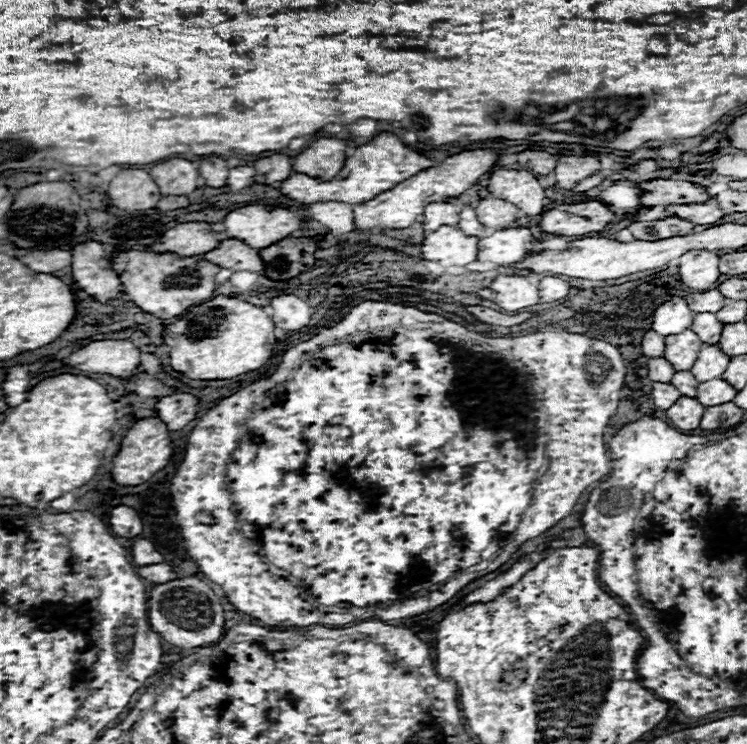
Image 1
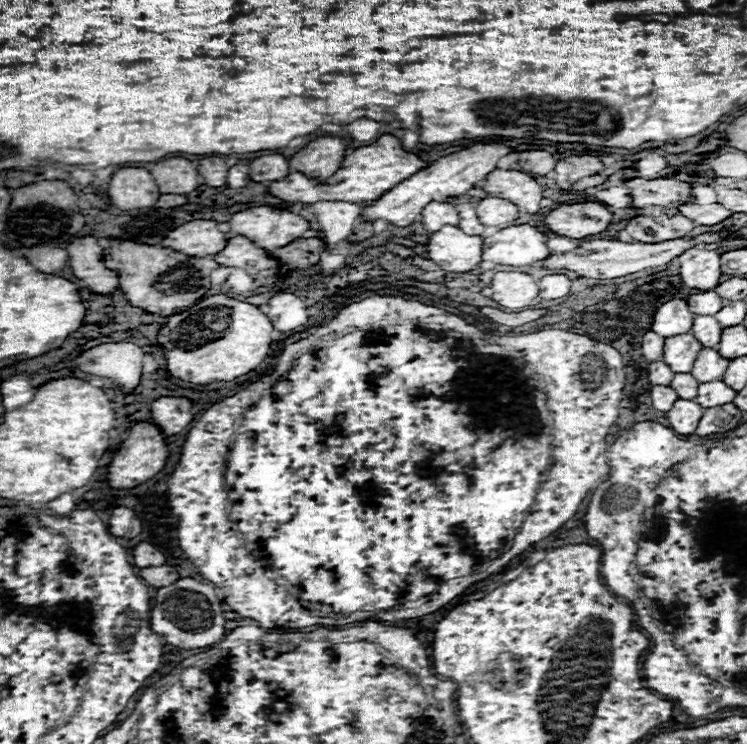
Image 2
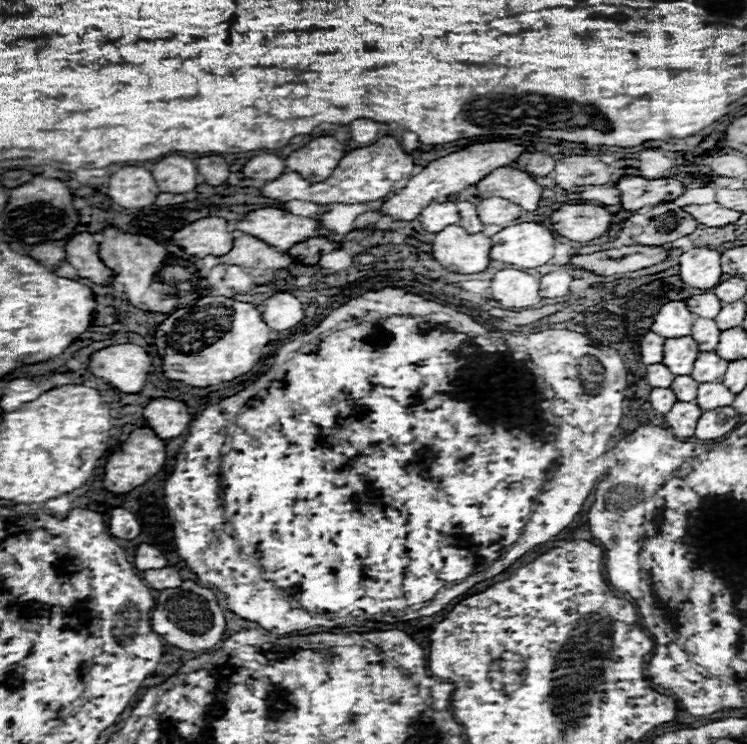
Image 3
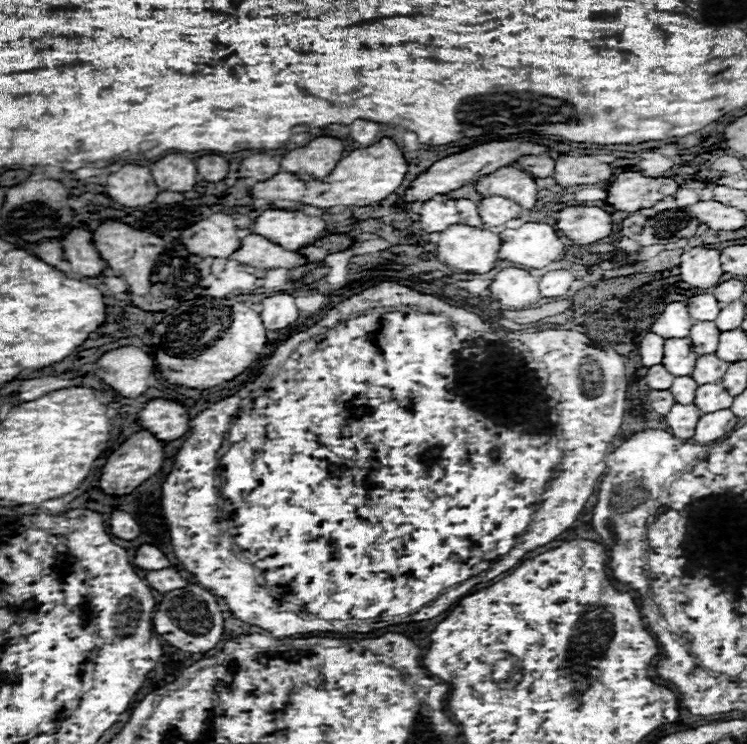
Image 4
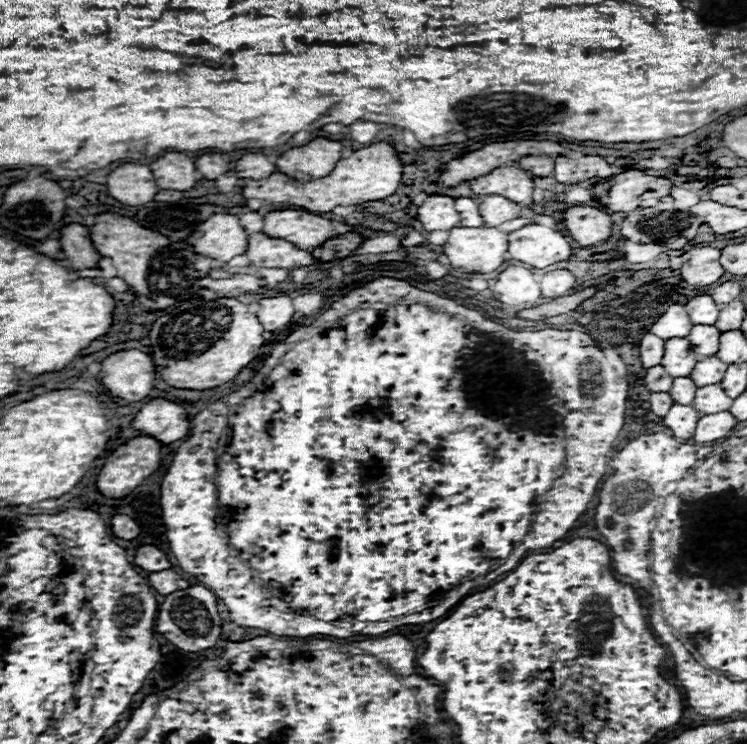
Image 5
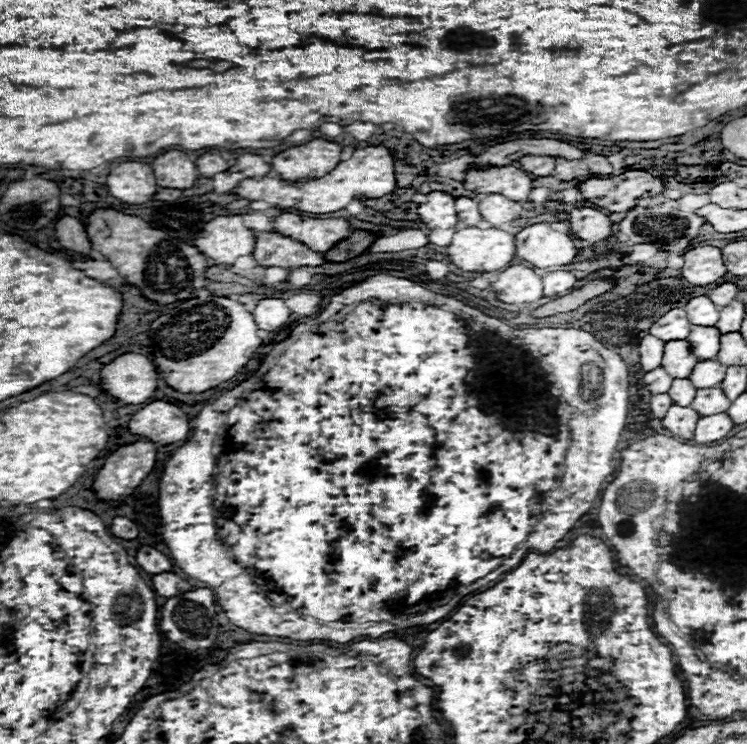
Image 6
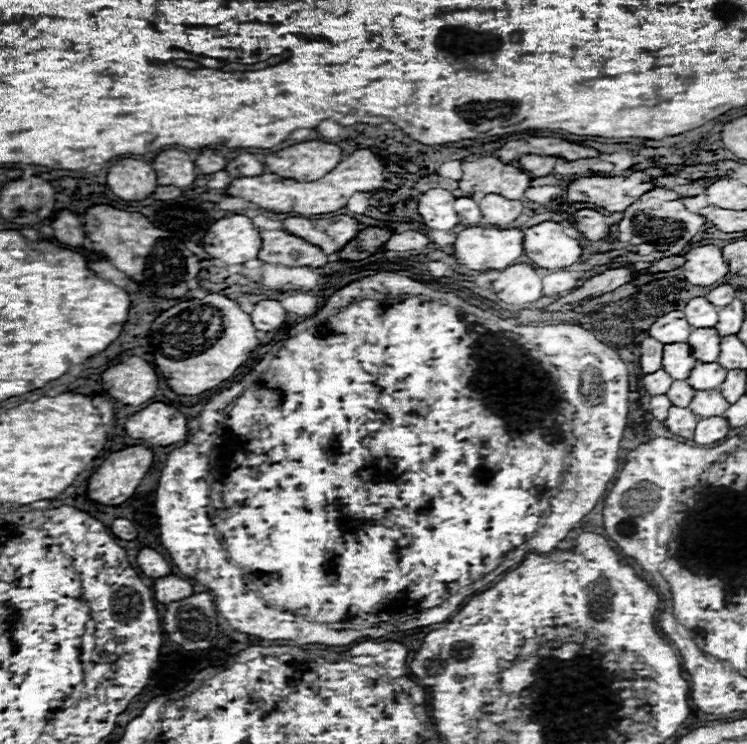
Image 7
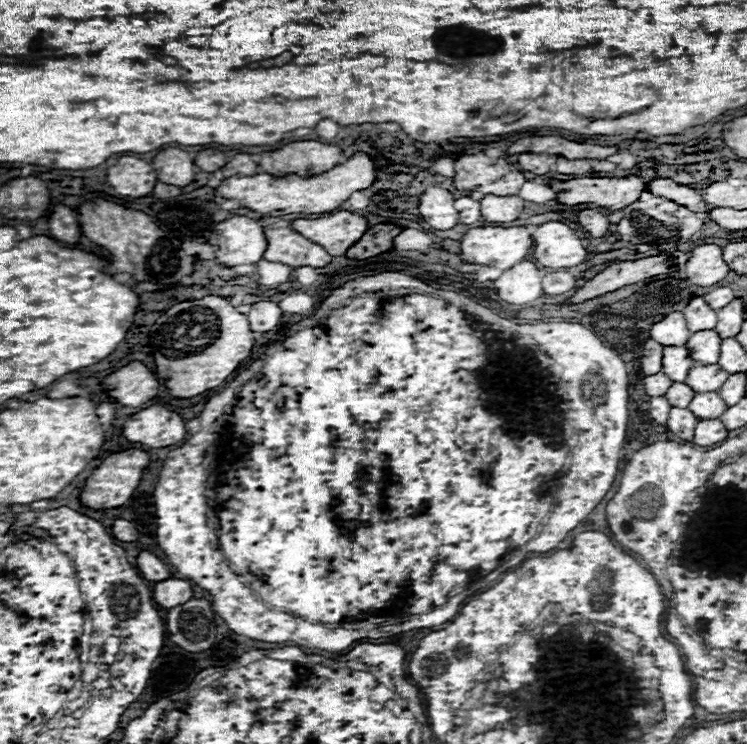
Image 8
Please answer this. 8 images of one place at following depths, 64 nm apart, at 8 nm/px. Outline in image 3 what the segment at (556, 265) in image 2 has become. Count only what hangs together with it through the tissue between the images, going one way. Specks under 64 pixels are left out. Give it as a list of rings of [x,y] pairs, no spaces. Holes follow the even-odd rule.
[[[624,246],[624,248],[610,248],[604,252],[594,254],[578,254],[570,260],[574,268],[584,268],[588,272],[596,272],[600,276],[620,274],[620,272],[634,272],[652,264],[662,262],[670,250],[654,248],[654,246]]]

